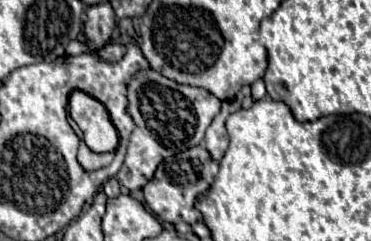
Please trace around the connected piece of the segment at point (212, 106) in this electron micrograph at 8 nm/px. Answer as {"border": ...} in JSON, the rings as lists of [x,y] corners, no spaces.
{"border":[[[153,68],[139,70],[127,84],[127,114],[131,114],[135,128],[131,132],[129,150],[123,168],[117,174],[119,184],[127,190],[141,190],[145,180],[155,176],[157,166],[183,150],[199,146],[211,120],[221,112],[221,100],[211,92],[195,86],[177,84]]]}

